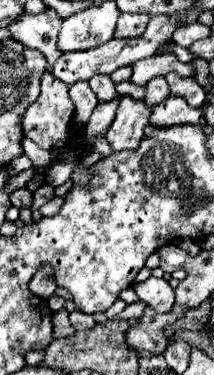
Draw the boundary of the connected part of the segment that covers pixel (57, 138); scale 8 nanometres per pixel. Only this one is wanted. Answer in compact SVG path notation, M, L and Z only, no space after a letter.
M45 72L45 76L41 78L41 94L27 108L27 112L21 118L21 124L23 124L23 134L27 138L35 140L35 144L41 146L43 150L51 152L55 162L75 164L71 180L73 180L73 184L79 184L79 186L87 186L91 182L91 178L93 178L91 166L81 164L83 156L89 154L89 152L99 152L101 160L103 160L103 158L107 158L112 153L112 148L109 142L105 140L105 136L99 136L95 144L77 144L77 138L79 138L77 134L81 134L81 128L73 126L75 124L75 106L73 106L73 100L69 96L69 85L57 80L57 78L53 78L49 72Z

